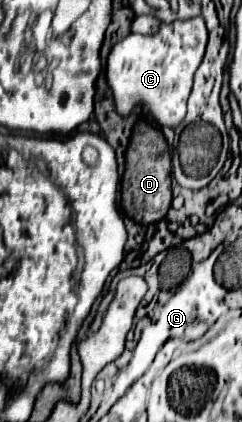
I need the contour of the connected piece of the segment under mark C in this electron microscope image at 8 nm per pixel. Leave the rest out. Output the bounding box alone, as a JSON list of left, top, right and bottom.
[106,16,208,128]

